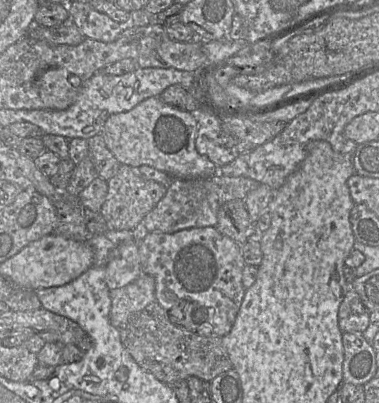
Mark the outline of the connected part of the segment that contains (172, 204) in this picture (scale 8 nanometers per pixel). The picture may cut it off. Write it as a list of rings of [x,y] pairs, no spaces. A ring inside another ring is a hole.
[[[218,174],[206,178],[174,179],[166,194],[145,216],[142,225],[146,232],[172,234],[190,228],[216,226],[219,208],[226,202],[245,199],[261,183],[251,178],[227,177]]]

